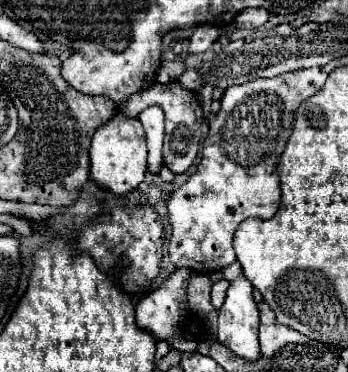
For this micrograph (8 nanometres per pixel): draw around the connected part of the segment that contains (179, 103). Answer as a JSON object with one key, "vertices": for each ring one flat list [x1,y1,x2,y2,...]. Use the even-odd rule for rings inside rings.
{"vertices":[[170,81,166,85,154,83,150,89,140,91,134,97,130,97,120,109,124,109,128,117,136,117,150,105,160,105,164,109,164,115,166,115,164,163,168,165,168,169,172,173,184,173,192,165,192,161,194,161,194,157,198,153,200,139,204,137,204,123,202,123,204,115,202,115,202,107,198,103,198,97,194,95,194,91,182,87,178,81]]}

